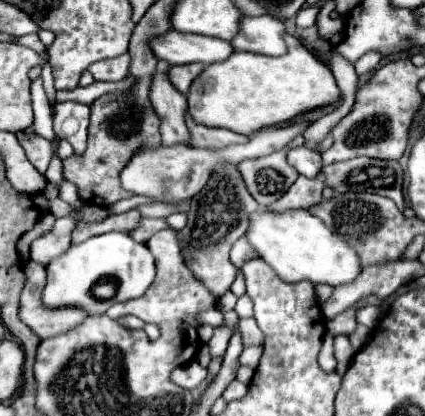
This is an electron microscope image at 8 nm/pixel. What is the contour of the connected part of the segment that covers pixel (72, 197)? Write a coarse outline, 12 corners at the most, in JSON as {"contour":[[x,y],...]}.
{"contour":[[68,180],[60,184],[60,198],[74,208],[84,206],[78,188]]}

